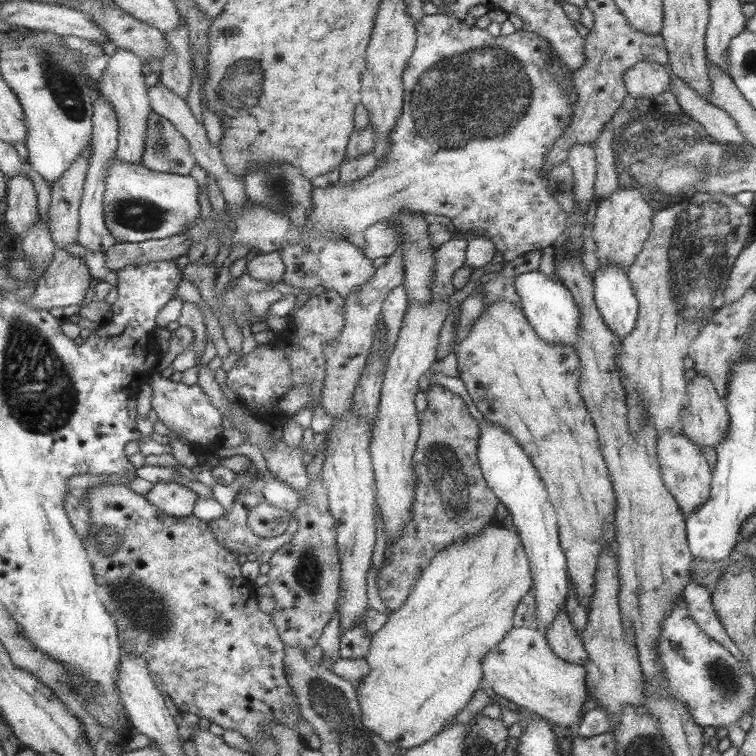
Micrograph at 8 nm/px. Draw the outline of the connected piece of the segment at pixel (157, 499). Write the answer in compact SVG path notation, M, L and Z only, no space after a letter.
M157 482L145 495L154 506L176 517L189 517L199 496L190 488L176 483Z

